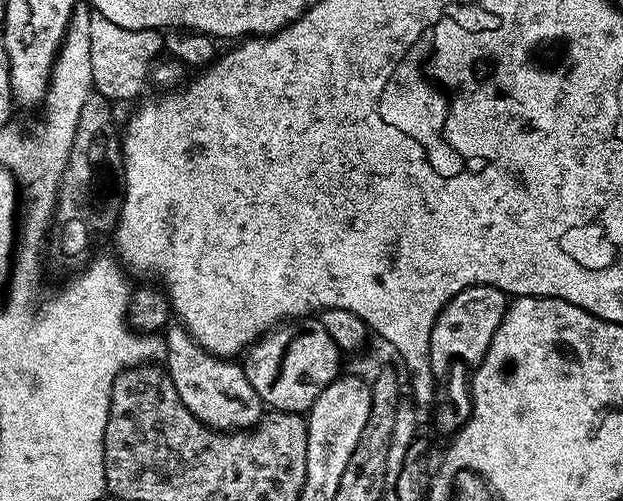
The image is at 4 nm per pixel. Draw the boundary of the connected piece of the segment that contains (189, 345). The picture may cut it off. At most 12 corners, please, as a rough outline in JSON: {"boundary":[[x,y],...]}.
{"boundary":[[170,325],[166,372],[209,428],[248,431],[265,405],[240,363]]}

